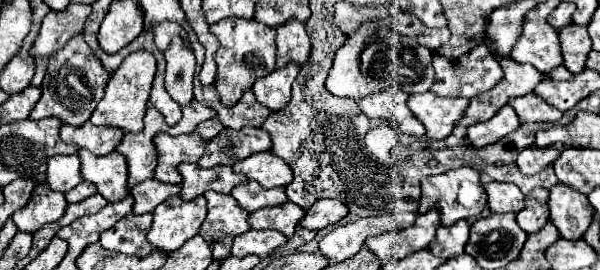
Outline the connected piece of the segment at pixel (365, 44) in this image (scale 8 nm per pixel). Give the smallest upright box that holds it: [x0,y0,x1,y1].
[327,20,435,100]

